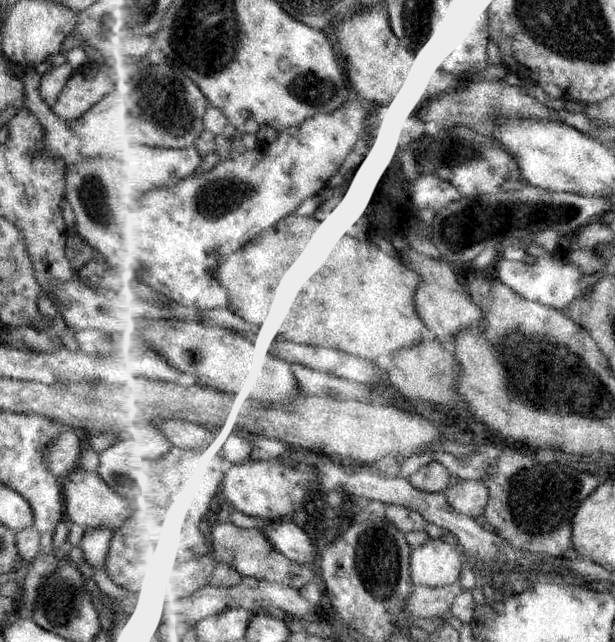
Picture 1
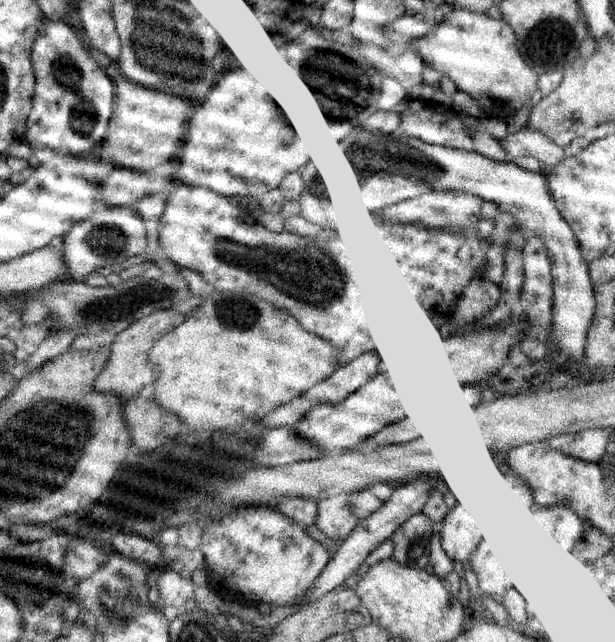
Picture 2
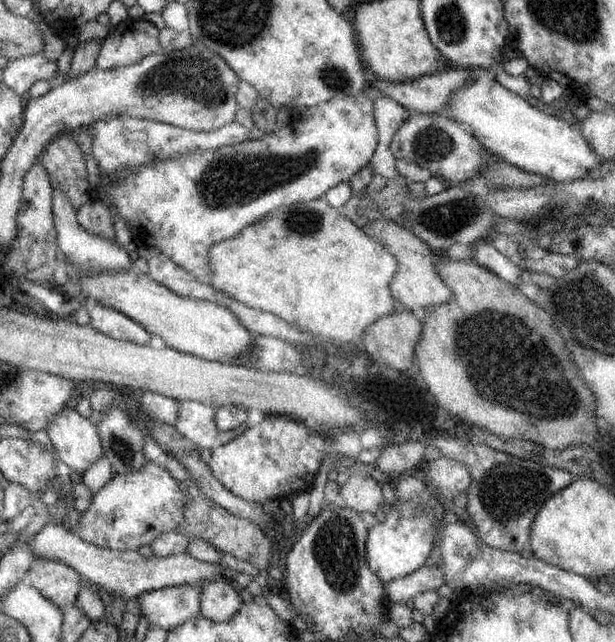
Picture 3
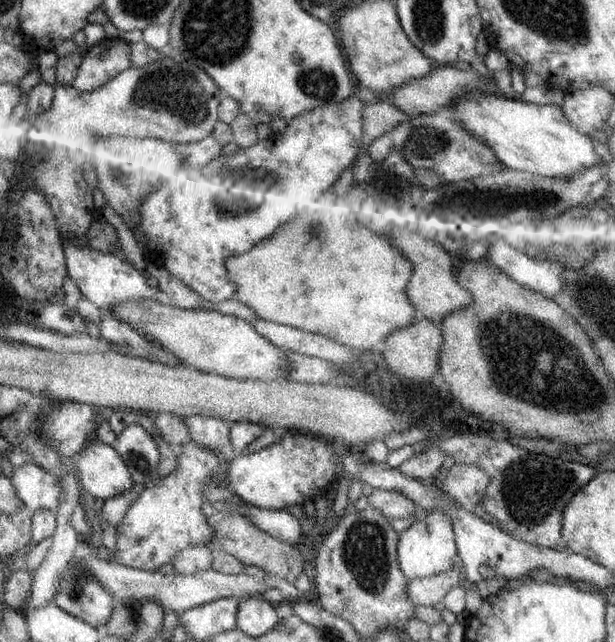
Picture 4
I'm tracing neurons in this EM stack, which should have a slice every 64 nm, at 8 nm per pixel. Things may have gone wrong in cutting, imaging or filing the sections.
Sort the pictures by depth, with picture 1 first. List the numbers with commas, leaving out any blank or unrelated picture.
1, 4, 3, 2

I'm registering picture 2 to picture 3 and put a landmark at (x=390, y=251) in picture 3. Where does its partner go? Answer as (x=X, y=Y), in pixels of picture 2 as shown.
(x=148, y=344)

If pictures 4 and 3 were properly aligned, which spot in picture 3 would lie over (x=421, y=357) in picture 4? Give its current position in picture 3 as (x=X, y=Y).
(x=406, y=355)

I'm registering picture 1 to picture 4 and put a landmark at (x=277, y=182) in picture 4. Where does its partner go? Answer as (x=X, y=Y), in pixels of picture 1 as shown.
(x=268, y=185)

